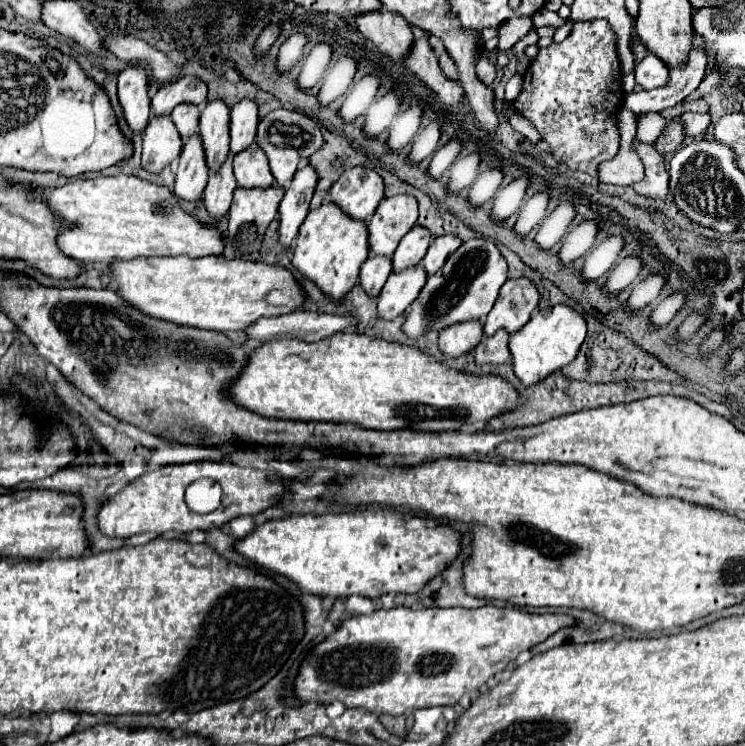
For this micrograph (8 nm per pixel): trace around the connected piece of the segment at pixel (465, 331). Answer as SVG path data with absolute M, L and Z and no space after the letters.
M470 321L470 323L456 323L452 327L446 327L440 331L438 349L446 359L458 359L466 353L470 353L482 339L482 323Z

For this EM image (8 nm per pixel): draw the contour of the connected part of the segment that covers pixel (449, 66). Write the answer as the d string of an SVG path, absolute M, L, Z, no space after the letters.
M442 53L438 59L440 59L440 69L442 69L442 73L444 73L448 79L458 81L458 73L456 73L456 65L454 65L452 57L450 57L448 53Z

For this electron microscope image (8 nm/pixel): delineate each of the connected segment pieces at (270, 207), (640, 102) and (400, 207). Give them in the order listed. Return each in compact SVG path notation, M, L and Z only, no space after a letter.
M268 187L268 189L242 189L234 191L232 207L228 211L228 233L236 235L242 223L256 223L260 237L264 235L266 227L278 213L280 199L284 195L282 187Z
M692 51L686 67L670 71L670 81L664 87L652 91L638 91L628 95L628 109L634 113L660 113L668 107L678 105L692 91L698 89L708 57L702 51Z
M394 195L384 199L368 221L370 255L392 257L400 239L418 219L418 201L412 195Z

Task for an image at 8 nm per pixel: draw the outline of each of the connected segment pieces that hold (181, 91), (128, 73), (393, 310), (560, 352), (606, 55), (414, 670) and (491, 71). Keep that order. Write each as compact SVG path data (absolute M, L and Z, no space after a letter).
M180 77L162 89L152 97L152 115L154 117L166 117L174 111L178 103L190 103L200 105L206 99L206 85L196 77Z
M142 67L124 69L118 75L118 99L132 133L144 133L146 121L150 121L150 99L148 77Z
M420 265L410 267L408 271L392 273L378 295L378 317L390 321L402 315L406 307L410 307L414 297L420 293L420 289L424 287L426 277L428 275L424 267Z
M556 305L552 309L536 311L530 317L530 323L522 327L522 331L510 335L510 353L516 377L522 381L522 385L530 387L532 383L546 379L546 375L560 371L576 357L584 337L586 337L586 321L572 307Z
M604 19L574 23L570 35L562 43L552 43L546 49L540 49L536 59L530 63L528 73L524 75L524 85L520 97L510 105L504 107L504 115L508 117L510 111L524 115L534 129L542 135L542 141L548 143L550 153L556 161L568 165L570 171L584 171L590 177L598 179L598 167L602 161L608 161L618 151L618 127L616 127L616 113L620 111L620 103L624 99L622 89L622 73L620 61L616 51L616 35Z
M484 605L476 609L464 607L378 609L370 615L356 615L342 621L334 633L330 633L306 655L294 679L294 697L298 697L302 703L356 701L344 705L386 715L404 715L406 711L420 707L456 705L462 695L486 685L486 681L492 675L496 675L498 669L502 671L510 661L514 661L520 651L542 643L558 629L572 623L574 621L568 615L550 615L550 613L536 615L512 607L500 609L494 605Z
M478 59L478 63L476 63L476 75L478 75L478 79L484 85L490 87L494 83L494 79L496 79L496 67L494 67L494 63L490 63L488 59Z

